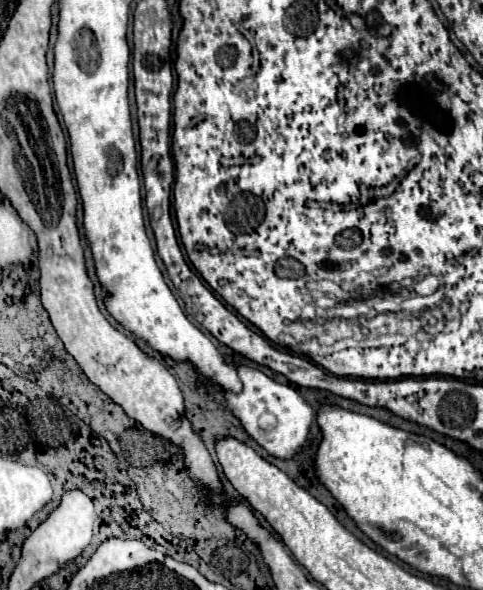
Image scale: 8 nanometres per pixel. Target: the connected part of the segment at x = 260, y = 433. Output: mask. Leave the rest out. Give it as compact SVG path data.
M235 363L235 369L243 381L243 389L241 389L241 393L223 391L223 397L229 405L229 409L241 421L245 431L259 445L263 445L271 455L281 457L281 459L293 457L307 441L309 425L315 419L313 407L309 403L305 403L303 397L295 389L273 381L259 369L253 369L249 365L239 365L239 363Z

